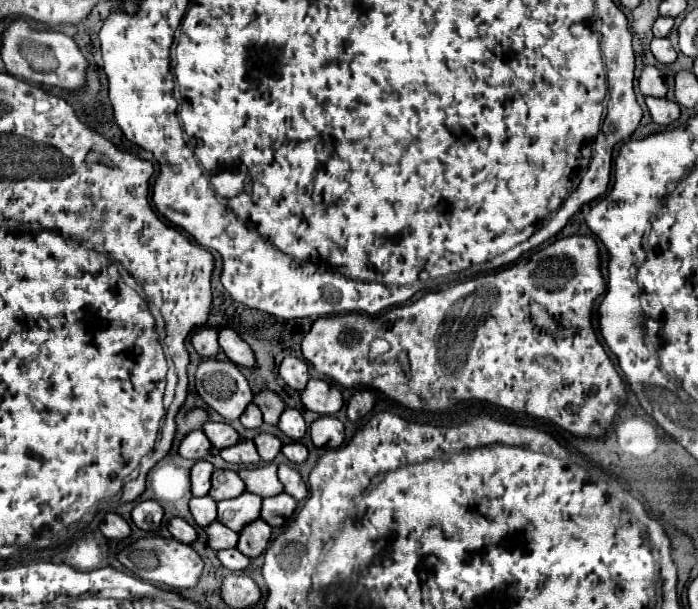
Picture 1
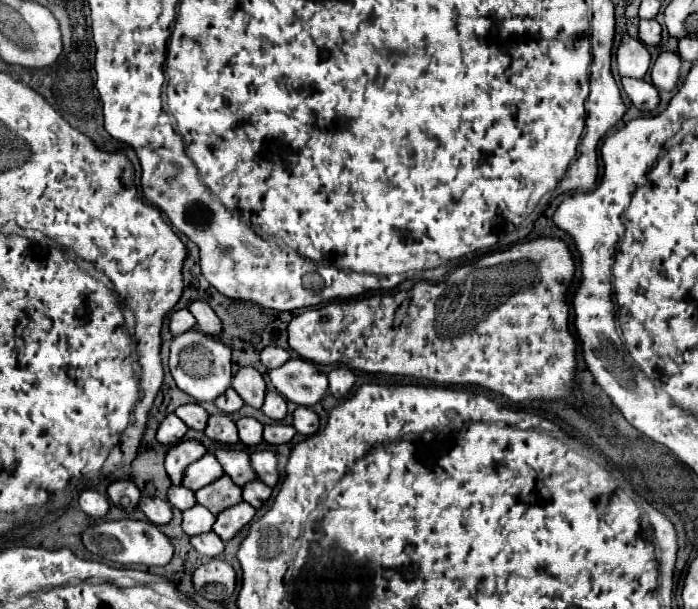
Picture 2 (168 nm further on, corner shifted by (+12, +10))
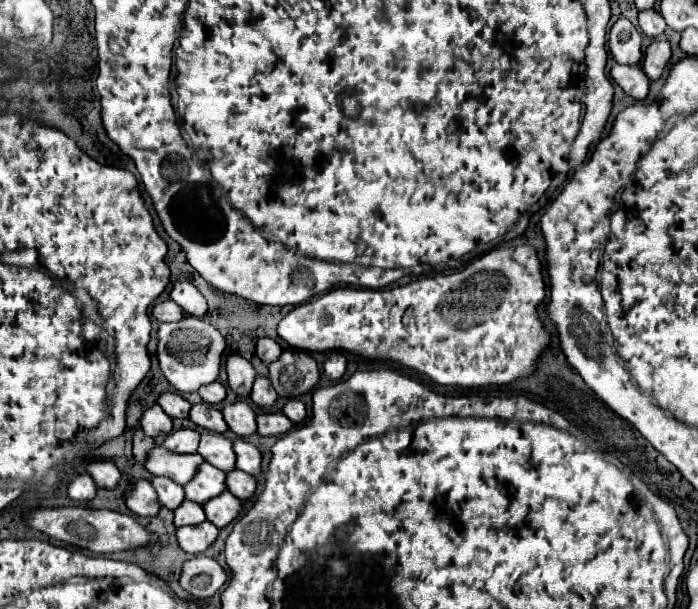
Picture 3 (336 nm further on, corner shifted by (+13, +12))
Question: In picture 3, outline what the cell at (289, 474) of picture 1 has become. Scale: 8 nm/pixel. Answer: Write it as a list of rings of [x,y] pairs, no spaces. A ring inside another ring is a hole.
[[[244,439],[234,441],[234,453],[238,457],[238,469],[242,469],[242,471],[246,471],[248,475],[254,475],[254,477],[260,475],[262,455],[252,443],[248,443]]]

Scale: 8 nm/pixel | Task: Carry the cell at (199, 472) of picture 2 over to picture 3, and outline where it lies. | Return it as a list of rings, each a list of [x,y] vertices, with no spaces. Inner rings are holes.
[[[154,447],[146,455],[144,469],[150,475],[164,475],[180,485],[186,485],[186,481],[194,477],[200,463],[202,463],[202,457],[198,457],[198,453],[180,455],[180,453],[170,453],[164,447]]]

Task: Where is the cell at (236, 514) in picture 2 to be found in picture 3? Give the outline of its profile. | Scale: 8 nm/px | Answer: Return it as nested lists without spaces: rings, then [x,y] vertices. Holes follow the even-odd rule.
[[[224,491],[212,499],[208,499],[204,505],[202,505],[204,513],[206,513],[206,519],[210,523],[214,523],[218,529],[226,527],[232,519],[238,517],[240,509],[242,509],[242,501],[236,499],[230,491]]]

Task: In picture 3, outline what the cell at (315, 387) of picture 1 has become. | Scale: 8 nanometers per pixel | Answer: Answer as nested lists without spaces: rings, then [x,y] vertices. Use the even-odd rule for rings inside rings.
[[[284,349],[278,361],[270,363],[270,381],[280,397],[308,393],[320,379],[318,365],[308,351]]]

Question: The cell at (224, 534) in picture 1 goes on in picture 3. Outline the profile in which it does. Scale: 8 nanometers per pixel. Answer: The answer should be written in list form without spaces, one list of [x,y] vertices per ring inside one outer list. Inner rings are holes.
[[[182,501],[176,509],[174,509],[174,525],[182,527],[182,525],[198,525],[202,523],[204,517],[204,509],[202,505],[194,503],[194,501]]]

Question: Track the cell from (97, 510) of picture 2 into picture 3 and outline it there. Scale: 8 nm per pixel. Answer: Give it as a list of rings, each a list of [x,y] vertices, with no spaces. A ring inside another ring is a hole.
[[[86,473],[74,475],[72,481],[68,483],[68,495],[70,495],[70,499],[80,501],[80,503],[92,501],[94,495],[96,495],[96,485],[94,485],[92,477],[86,475]]]

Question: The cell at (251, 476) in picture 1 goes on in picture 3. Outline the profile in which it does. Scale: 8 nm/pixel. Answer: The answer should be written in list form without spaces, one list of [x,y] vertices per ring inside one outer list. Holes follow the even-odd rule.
[[[204,431],[200,435],[200,445],[198,445],[198,455],[204,457],[204,461],[208,461],[210,465],[228,471],[234,469],[236,457],[234,457],[234,449],[232,449],[232,441],[226,439],[224,435],[218,433],[208,433]]]

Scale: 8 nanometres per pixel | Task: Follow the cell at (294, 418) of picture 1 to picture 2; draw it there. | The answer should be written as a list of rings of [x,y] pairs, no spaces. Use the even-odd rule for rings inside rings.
[[[267,391],[261,411],[273,421],[283,421],[287,415],[287,401],[277,391]]]

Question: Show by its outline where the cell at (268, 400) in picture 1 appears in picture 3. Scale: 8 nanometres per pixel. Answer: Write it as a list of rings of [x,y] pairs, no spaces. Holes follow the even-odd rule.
[[[230,353],[226,357],[226,375],[228,375],[228,387],[234,393],[238,393],[240,397],[250,395],[256,371],[254,371],[254,367],[250,365],[248,359],[244,359],[236,353]]]

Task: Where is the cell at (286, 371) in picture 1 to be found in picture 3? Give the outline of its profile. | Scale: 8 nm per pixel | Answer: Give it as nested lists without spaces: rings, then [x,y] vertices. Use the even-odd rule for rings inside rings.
[[[260,337],[258,343],[256,343],[256,353],[264,363],[272,363],[272,361],[276,361],[280,357],[282,347],[270,337]]]

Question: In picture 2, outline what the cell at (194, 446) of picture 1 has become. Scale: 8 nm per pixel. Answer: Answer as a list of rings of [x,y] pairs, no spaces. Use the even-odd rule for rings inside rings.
[[[171,413],[159,425],[159,429],[157,429],[157,441],[163,443],[163,445],[175,445],[175,443],[179,443],[185,437],[187,429],[189,427],[175,413]]]

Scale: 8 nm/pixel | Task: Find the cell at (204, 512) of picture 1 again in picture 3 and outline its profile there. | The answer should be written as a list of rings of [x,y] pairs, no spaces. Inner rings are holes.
[[[154,477],[152,479],[152,487],[154,487],[156,495],[158,495],[160,505],[164,505],[168,509],[176,509],[184,499],[182,487],[178,483],[166,479],[166,477]]]

